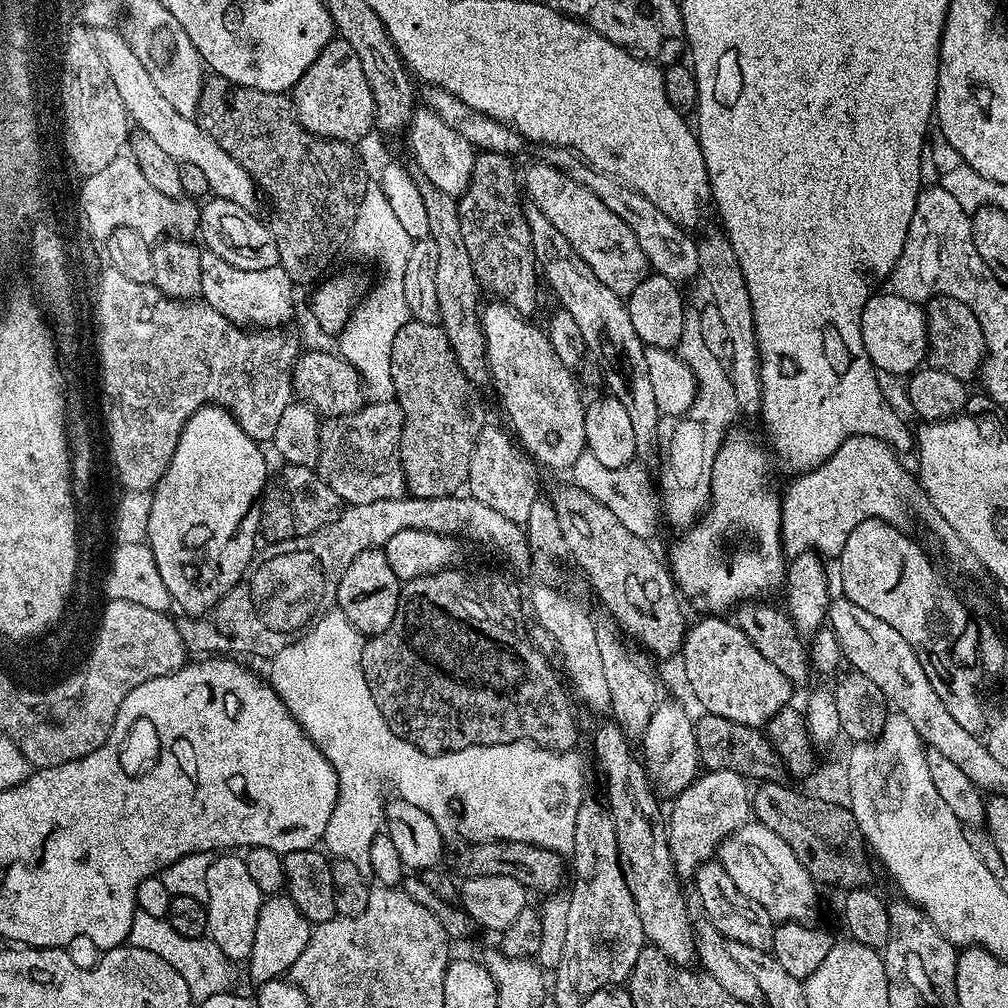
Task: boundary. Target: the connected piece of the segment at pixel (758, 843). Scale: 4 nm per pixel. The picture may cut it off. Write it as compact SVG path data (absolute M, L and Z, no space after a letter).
M759 822L743 824L730 833L718 849L718 862L734 878L734 886L754 898L762 910L766 910L776 922L812 922L815 921L815 908L820 904L818 885L812 876L798 862L794 850L782 842L774 830Z

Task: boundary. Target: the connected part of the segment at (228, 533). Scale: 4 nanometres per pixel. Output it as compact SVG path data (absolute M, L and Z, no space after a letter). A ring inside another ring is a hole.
M205 406L184 423L174 458L152 492L146 543L152 548L158 573L175 607L189 616L212 611L242 578L257 551L260 526L260 494L269 483L268 464L257 441L251 440L234 417L219 406Z

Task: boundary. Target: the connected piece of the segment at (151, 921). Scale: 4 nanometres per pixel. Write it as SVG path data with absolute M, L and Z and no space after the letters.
M138 910L134 914L127 943L138 950L150 950L150 954L158 954L162 962L170 962L170 966L174 966L174 970L178 970L178 974L186 978L186 986L190 990L193 1001L205 1000L219 992L229 991L233 987L233 965L228 956L214 946L196 948L200 947L197 941L178 934L178 930L174 930L174 926L170 926L170 922L163 915L155 916L152 912Z

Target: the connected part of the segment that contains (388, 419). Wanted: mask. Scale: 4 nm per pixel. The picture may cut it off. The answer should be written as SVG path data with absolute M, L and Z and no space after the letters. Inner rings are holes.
M395 399L365 403L357 412L333 416L320 425L320 449L314 465L345 505L382 502L405 491L400 469L400 435L404 415Z

